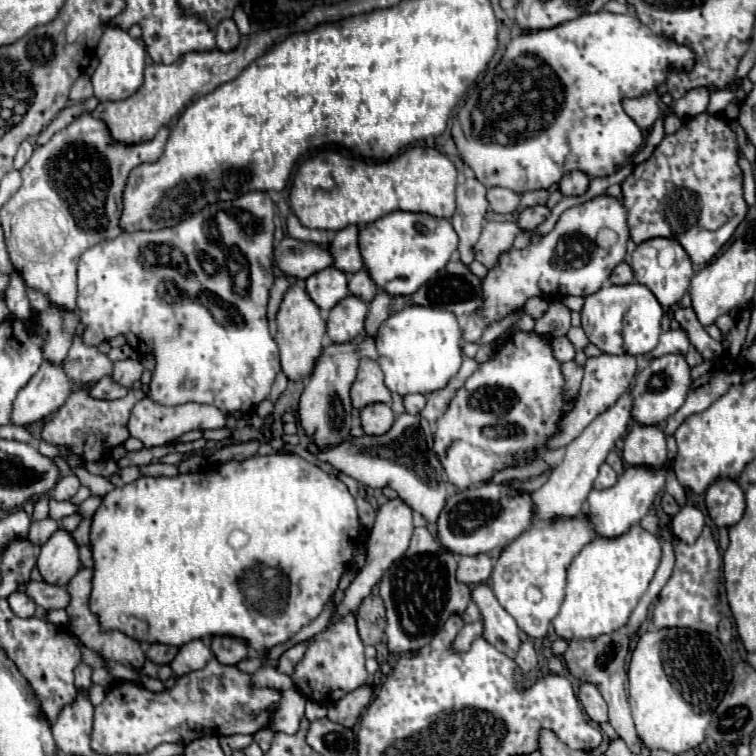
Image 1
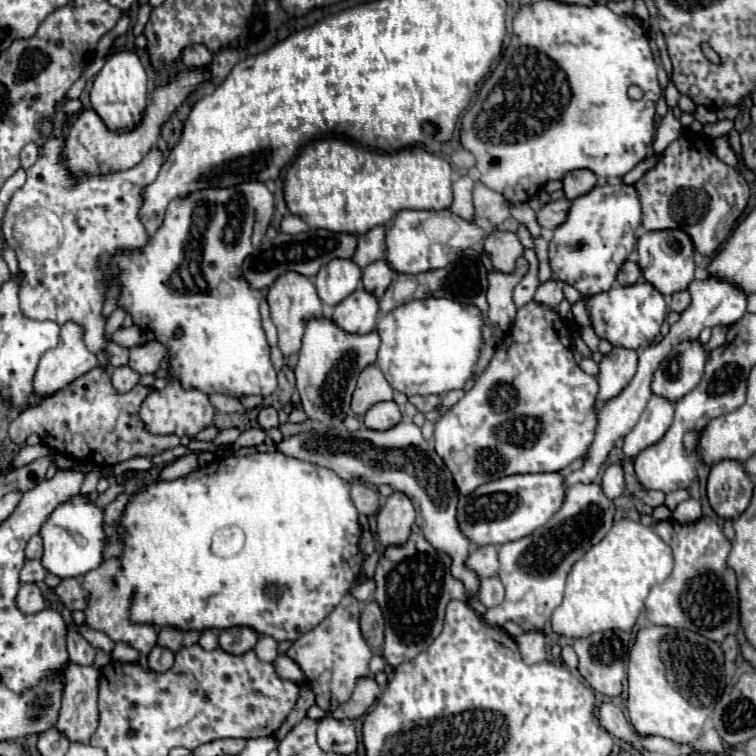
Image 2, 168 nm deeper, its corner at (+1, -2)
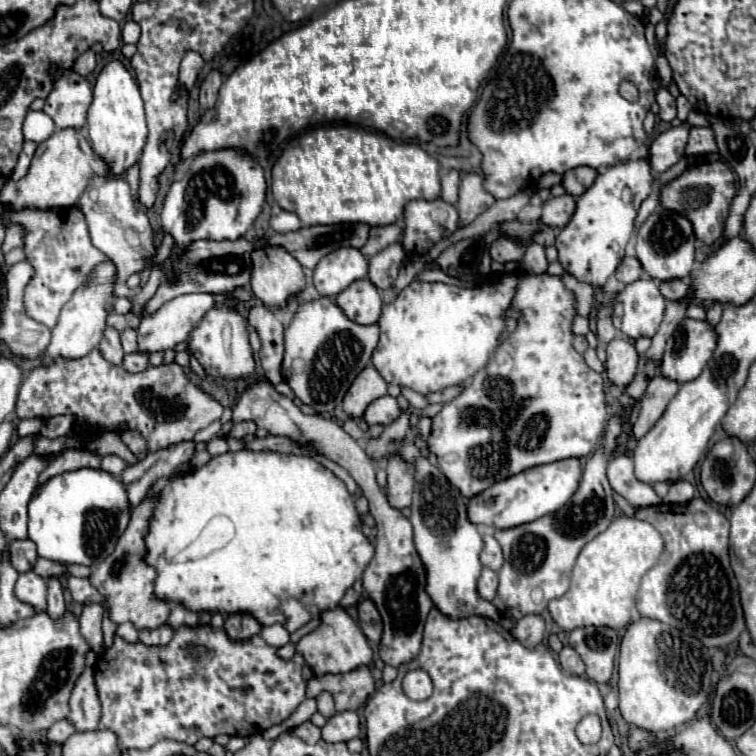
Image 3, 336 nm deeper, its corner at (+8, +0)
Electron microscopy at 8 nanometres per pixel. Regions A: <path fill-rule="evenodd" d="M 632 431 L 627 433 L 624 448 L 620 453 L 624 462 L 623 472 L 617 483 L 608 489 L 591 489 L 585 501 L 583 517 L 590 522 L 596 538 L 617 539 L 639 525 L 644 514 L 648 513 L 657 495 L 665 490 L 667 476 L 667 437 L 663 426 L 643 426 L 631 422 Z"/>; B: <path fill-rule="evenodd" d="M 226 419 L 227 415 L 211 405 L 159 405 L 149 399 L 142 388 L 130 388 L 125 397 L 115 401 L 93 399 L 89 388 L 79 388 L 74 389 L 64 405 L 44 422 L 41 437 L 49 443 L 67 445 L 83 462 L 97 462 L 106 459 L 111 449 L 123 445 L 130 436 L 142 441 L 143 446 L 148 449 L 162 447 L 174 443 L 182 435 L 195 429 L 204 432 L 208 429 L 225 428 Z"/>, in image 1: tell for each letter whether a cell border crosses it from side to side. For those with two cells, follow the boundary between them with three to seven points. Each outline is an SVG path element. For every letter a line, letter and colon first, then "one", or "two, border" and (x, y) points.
A: two, border (667, 465), (664, 464), (658, 469), (647, 466), (624, 466)
B: two, border (147, 396), (144, 396), (130, 410), (126, 424), (130, 435)

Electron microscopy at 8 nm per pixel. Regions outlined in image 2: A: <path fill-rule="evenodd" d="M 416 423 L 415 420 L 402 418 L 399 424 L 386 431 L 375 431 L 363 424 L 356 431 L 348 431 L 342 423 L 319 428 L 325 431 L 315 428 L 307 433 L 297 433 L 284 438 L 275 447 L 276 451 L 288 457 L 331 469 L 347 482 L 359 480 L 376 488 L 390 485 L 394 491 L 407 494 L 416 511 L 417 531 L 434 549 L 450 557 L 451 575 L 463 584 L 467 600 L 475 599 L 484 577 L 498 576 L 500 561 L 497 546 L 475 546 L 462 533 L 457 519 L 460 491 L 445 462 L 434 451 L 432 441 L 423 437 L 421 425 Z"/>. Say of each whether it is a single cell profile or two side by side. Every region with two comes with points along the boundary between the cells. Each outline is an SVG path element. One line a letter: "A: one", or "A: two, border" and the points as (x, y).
A: two, border (475, 546), (469, 552), (465, 563), (482, 579)

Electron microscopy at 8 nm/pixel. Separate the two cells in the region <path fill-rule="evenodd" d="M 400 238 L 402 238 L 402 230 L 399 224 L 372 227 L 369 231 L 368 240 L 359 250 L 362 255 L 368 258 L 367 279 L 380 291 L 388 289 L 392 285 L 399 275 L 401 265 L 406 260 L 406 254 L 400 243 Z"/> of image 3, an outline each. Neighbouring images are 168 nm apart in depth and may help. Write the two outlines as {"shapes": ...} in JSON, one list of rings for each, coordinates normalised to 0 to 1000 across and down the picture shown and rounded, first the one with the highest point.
{"shapes":[[[[528,296],[492,300],[488,306],[487,317],[475,332],[488,341],[499,337],[515,324],[529,320],[529,315],[532,315],[532,304]]],[[[529,320],[520,321],[487,341],[485,369],[503,385],[513,382],[528,364],[530,351],[537,344],[537,336]]]]}

